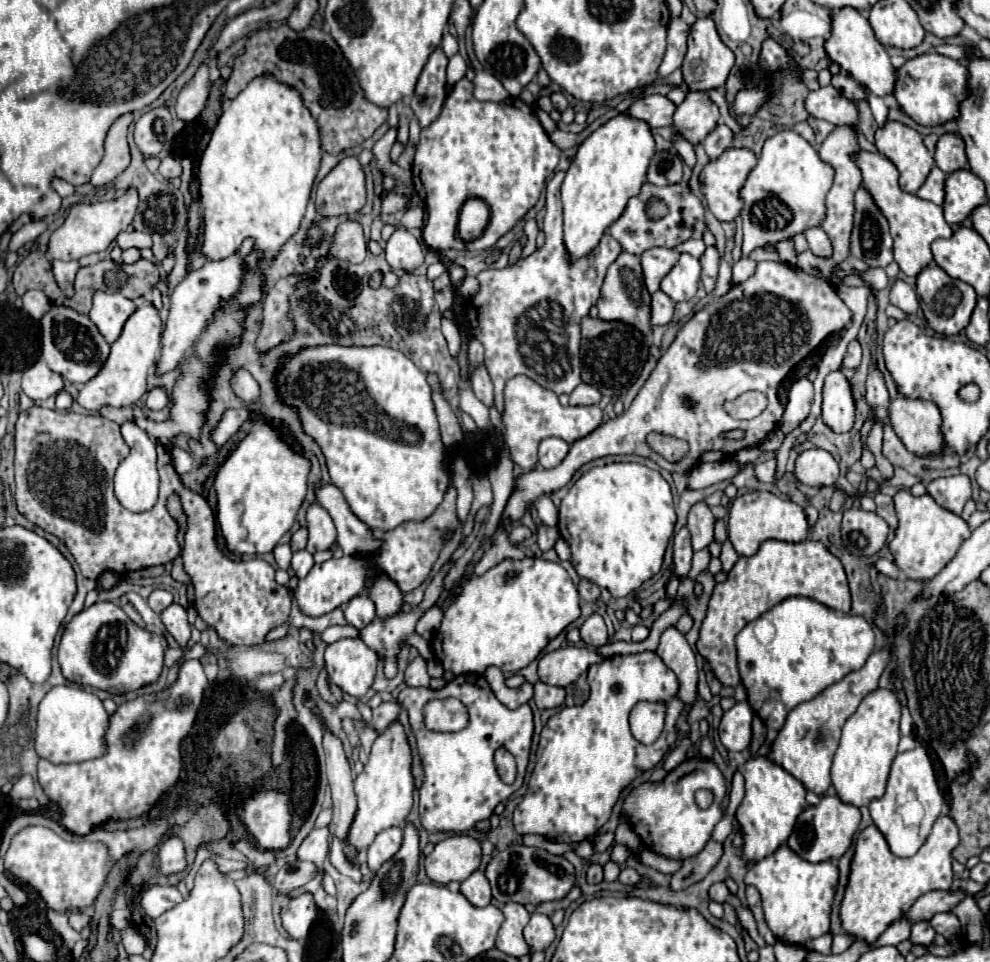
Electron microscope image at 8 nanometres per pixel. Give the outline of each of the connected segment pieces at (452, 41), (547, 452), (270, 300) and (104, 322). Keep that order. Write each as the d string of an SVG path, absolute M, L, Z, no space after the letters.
M446 33L443 36L441 47L446 56L449 58L458 52L458 42L457 39L452 37L453 35L450 33Z
M546 438L540 442L540 448L538 448L538 458L540 458L540 466L544 468L554 468L558 466L564 456L568 454L568 444L560 438Z
M282 278L270 288L264 300L264 322L258 336L258 348L268 350L292 334L292 322L288 318L288 296L294 290L298 278Z
M96 292L94 304L92 304L92 310L88 316L98 326L102 336L112 344L120 336L124 322L128 320L128 316L134 310L136 310L134 302L120 296L120 294Z

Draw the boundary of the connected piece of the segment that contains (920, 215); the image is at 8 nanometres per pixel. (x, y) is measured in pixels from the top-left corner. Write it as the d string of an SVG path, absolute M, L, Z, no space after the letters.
M856 150L852 154L852 160L862 172L864 178L864 188L868 194L872 194L872 200L876 206L880 206L880 212L890 224L890 234L894 238L894 260L898 262L900 270L906 276L916 276L924 266L932 262L932 252L930 252L930 242L936 238L950 238L952 230L944 220L942 206L936 206L928 200L918 198L916 194L908 194L900 190L898 186L898 170L896 166L882 156L880 152L868 152L868 150Z

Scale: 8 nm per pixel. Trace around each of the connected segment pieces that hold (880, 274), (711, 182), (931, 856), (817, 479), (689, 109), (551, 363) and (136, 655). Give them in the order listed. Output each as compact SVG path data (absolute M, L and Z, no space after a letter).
M872 268L872 270L866 270L862 272L862 278L868 282L870 288L876 288L876 290L882 290L888 286L888 276L882 268Z
M728 148L722 156L718 156L716 160L710 160L710 162L704 166L704 170L702 170L702 174L700 174L702 194L704 194L706 202L708 202L710 212L712 212L718 220L730 222L730 220L734 220L734 218L740 214L740 210L742 210L742 200L740 200L740 196L738 196L738 190L740 190L742 184L746 182L748 174L750 174L750 170L756 166L756 162L758 162L758 158L756 158L756 154L754 154L752 150L748 150L748 148Z
M940 816L922 848L910 858L898 858L888 850L882 832L876 826L868 826L860 832L854 856L850 862L848 884L840 904L840 924L846 934L858 940L874 942L892 922L896 922L908 906L920 896L932 890L952 888L952 856L950 852L958 846L958 828L948 816Z
M810 448L800 452L794 474L800 480L800 484L820 488L820 486L834 486L840 476L840 468L830 452Z
M688 92L684 102L676 108L674 128L692 144L702 142L720 118L718 106L706 92Z
M556 172L554 178L546 186L546 216L544 216L544 234L546 242L542 248L528 258L520 258L516 264L502 268L502 270L484 270L478 274L480 280L480 292L472 298L470 306L474 306L476 314L468 318L472 334L482 342L484 346L484 366L488 368L488 374L494 384L494 406L502 412L504 400L502 390L506 380L510 380L516 374L530 376L536 384L542 388L548 388L556 394L570 394L580 382L580 322L582 316L588 314L590 306L596 304L600 298L600 288L604 282L604 274L608 266L618 258L622 252L622 246L606 232L602 236L602 242L598 248L594 248L588 256L570 260L564 240L562 240L562 200L560 200L560 184L564 180L566 172Z
M96 602L78 612L64 628L58 646L62 674L76 684L100 690L126 692L158 680L164 662L164 640L136 626L114 602Z

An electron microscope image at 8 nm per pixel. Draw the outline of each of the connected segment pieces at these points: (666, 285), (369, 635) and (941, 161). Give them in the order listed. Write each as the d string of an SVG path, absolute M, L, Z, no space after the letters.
M682 254L676 266L662 278L660 290L672 302L684 302L696 294L698 280L700 280L700 262L690 254Z
M450 564L442 566L442 570L430 580L432 584L428 584L426 594L424 594L424 600L422 600L416 608L412 608L410 612L400 612L398 616L392 616L392 618L388 618L388 620L376 620L376 618L374 618L372 624L368 624L368 626L364 626L364 628L360 630L360 638L362 638L370 648L374 648L380 656L386 658L386 664L384 664L384 674L386 674L386 678L394 678L394 676L396 676L396 654L398 654L398 650L400 650L400 642L402 642L402 640L404 640L408 646L414 646L414 648L418 650L418 654L424 656L426 660L432 658L432 648L430 648L430 644L428 644L422 636L418 636L418 634L414 632L414 626L416 626L418 618L422 616L422 612L424 612L426 608L430 608L430 606L438 600L438 596L440 596L440 592L442 592L442 580L444 580L444 574L448 572L448 568L450 568Z
M952 132L942 134L936 144L934 160L936 160L936 166L946 174L966 168L968 162L966 162L966 154L964 154L964 140Z

